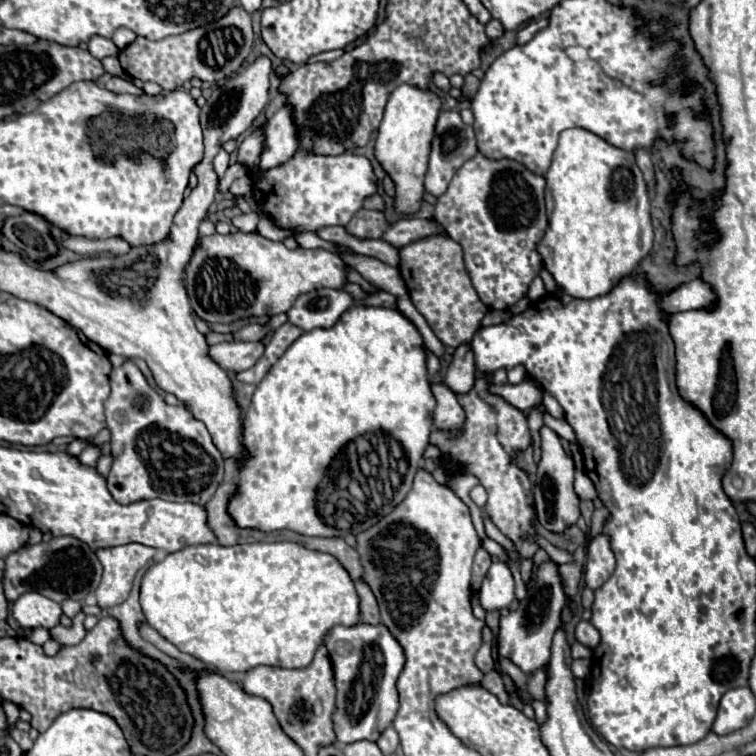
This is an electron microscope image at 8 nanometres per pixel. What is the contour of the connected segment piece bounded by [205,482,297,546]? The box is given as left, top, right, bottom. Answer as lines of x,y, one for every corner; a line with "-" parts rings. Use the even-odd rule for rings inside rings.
223,482
221,488
217,488
213,500
209,500
209,504
205,506
209,514
209,526
213,528
221,546
235,546
247,542
271,542
271,540
295,540
297,534
285,534
285,532
265,534
253,528
239,528
227,512
229,500
235,494
237,494
237,482
229,482
229,484

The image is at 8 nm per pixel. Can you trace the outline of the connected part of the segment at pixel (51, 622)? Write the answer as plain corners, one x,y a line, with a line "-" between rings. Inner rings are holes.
37,592
19,596
13,604
13,618
21,628
47,628
59,624
61,606

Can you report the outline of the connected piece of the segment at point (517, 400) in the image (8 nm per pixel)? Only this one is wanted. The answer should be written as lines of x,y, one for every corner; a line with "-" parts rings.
529,380
517,384
517,386
511,386
511,384
493,386
491,392
503,396
509,404
513,404
515,408
519,408
519,410
523,410
523,412
527,412
527,410
531,410
533,406
541,404
541,398
543,398
541,390
539,390
533,382
529,382

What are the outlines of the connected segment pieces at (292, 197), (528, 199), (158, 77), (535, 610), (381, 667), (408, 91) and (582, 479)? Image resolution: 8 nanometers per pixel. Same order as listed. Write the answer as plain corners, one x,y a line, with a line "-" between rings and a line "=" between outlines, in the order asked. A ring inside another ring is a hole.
265,126
255,128
239,146
237,162
245,166
253,182
253,198
277,228
293,232
317,232
325,226
345,226
363,206
365,198
377,192
373,166
365,156
343,152
339,156
321,156
311,150
297,150
287,162
259,170
261,152
265,148
=
477,152
471,160
467,160
449,182
447,192
437,198
433,218
435,222
463,248
465,268
477,290
479,298
485,306
493,310
509,310
517,300
527,296
531,280
543,268
543,258
537,250
545,228
547,228
547,214
545,214
545,178
527,170
521,162
501,158
489,160
481,152
=
239,6
239,10
229,10
217,22
183,32
179,36
167,36
159,42
151,42
139,36
133,44
119,52
119,62
123,70
133,78
143,82
151,80
163,90
177,90
191,78
199,78
203,82
223,82
247,58
251,44
251,16
=
553,560
539,564
535,570
535,584
527,592
527,604
521,604
511,616
501,616
499,654
513,660
523,672
535,672
549,662
551,640
557,628
561,628
561,612
567,606
567,596
561,584
559,566
=
355,624
355,626
333,626
325,636
325,646
335,672
335,712
333,730
337,742
351,744
359,740
377,742
381,732
391,726
397,708
397,678
405,666
405,654
395,636
385,628
385,624
=
413,84
397,86
387,104
379,124
379,136
375,144
375,156
385,168
385,172
393,178
397,194
395,194
395,210
399,214
411,214
419,210
423,196
423,178
427,172
429,148
435,134
435,122
441,112
441,98
429,88
417,88
=
577,469
574,479
575,493
582,500
594,500
597,498
597,493
593,483
587,476
584,469

